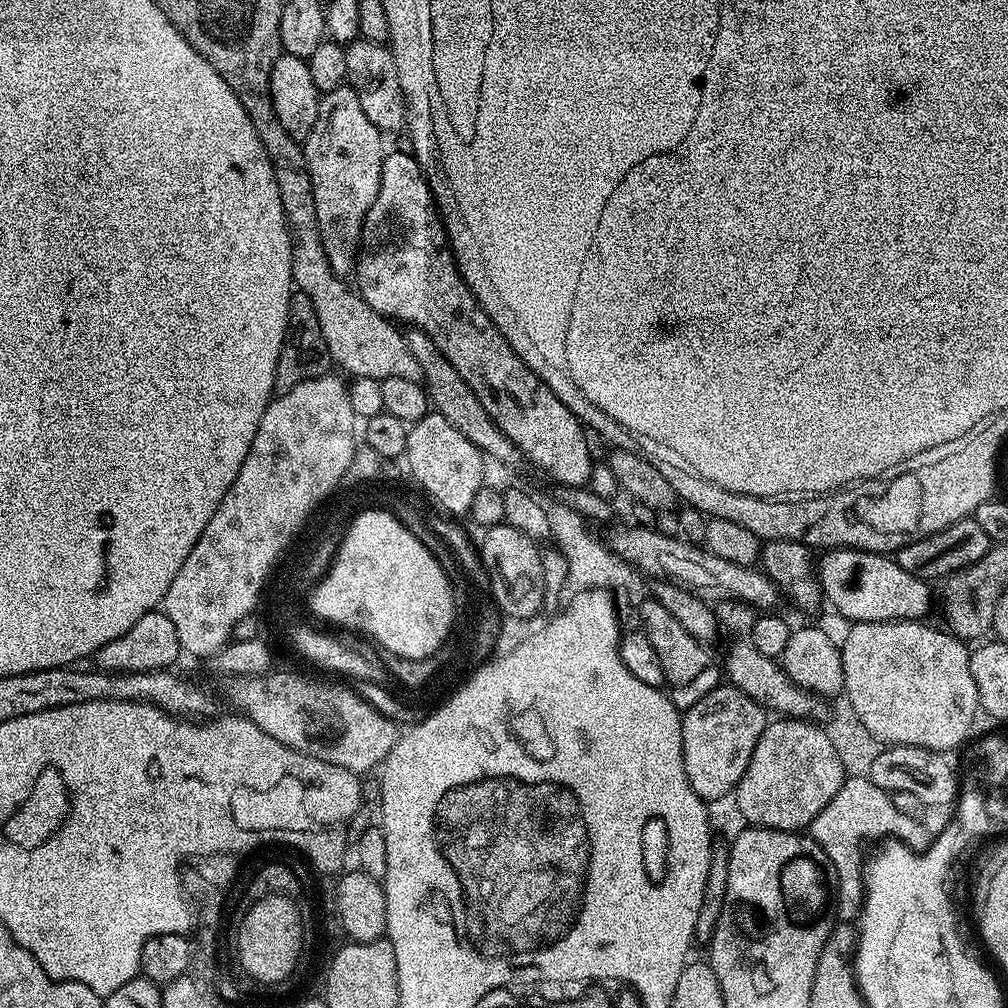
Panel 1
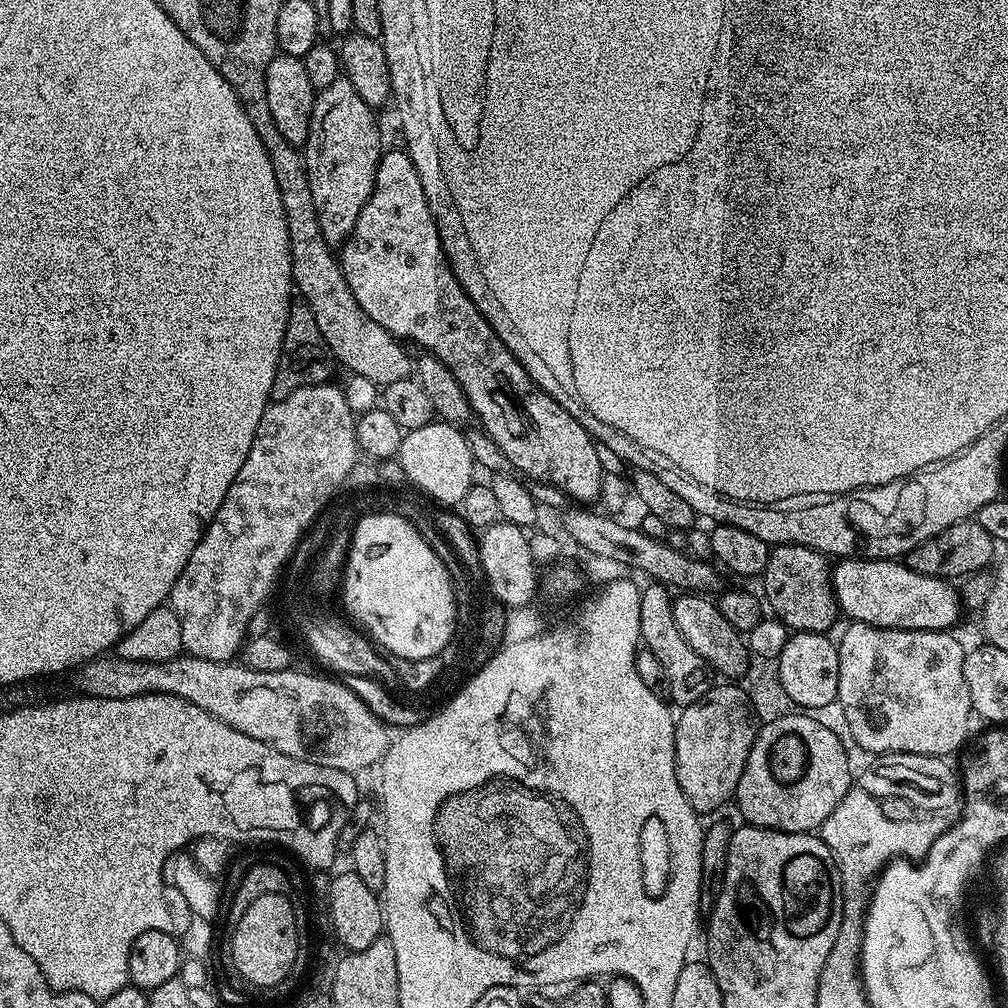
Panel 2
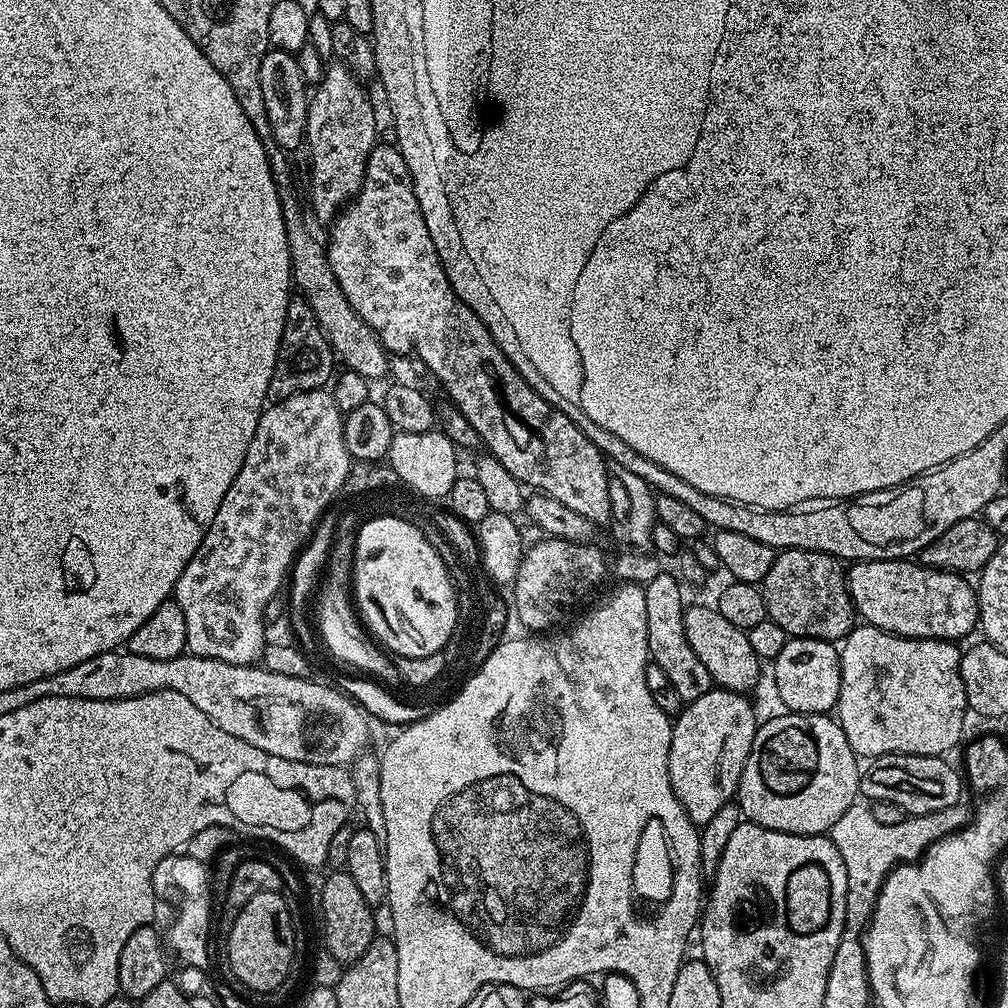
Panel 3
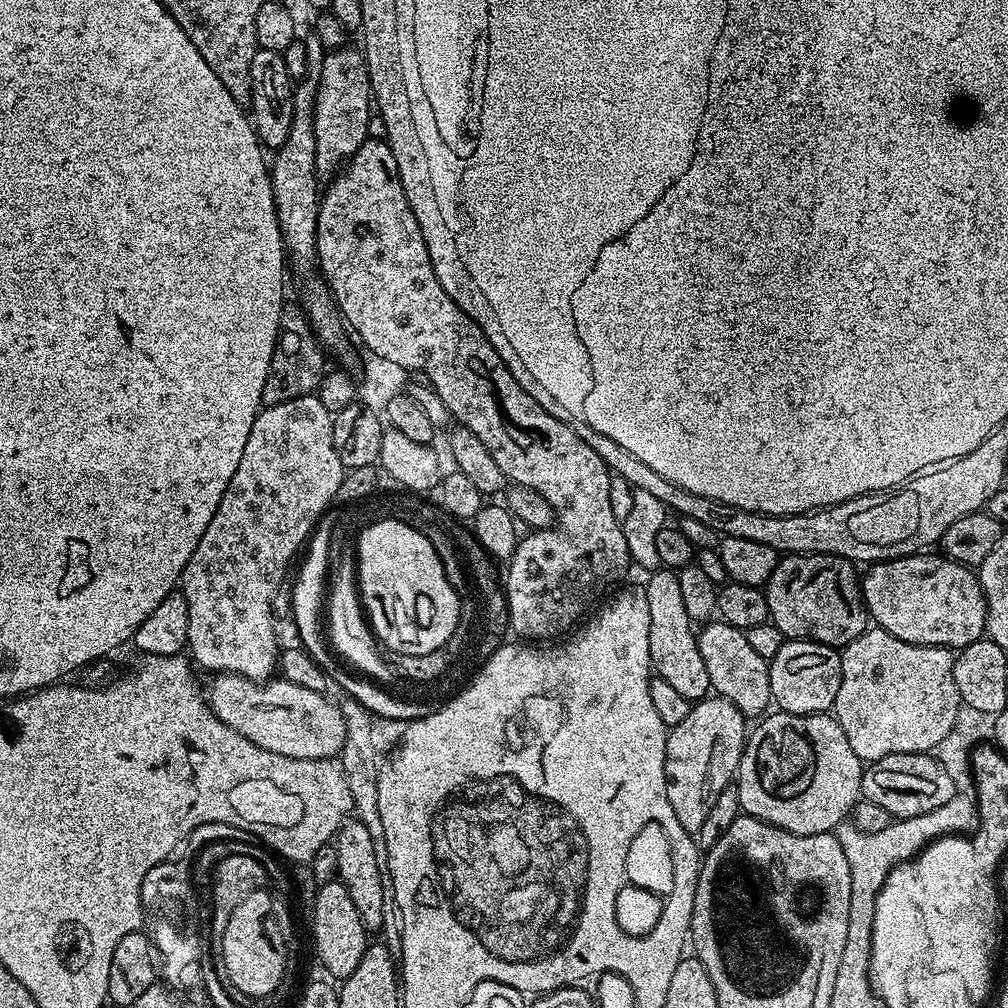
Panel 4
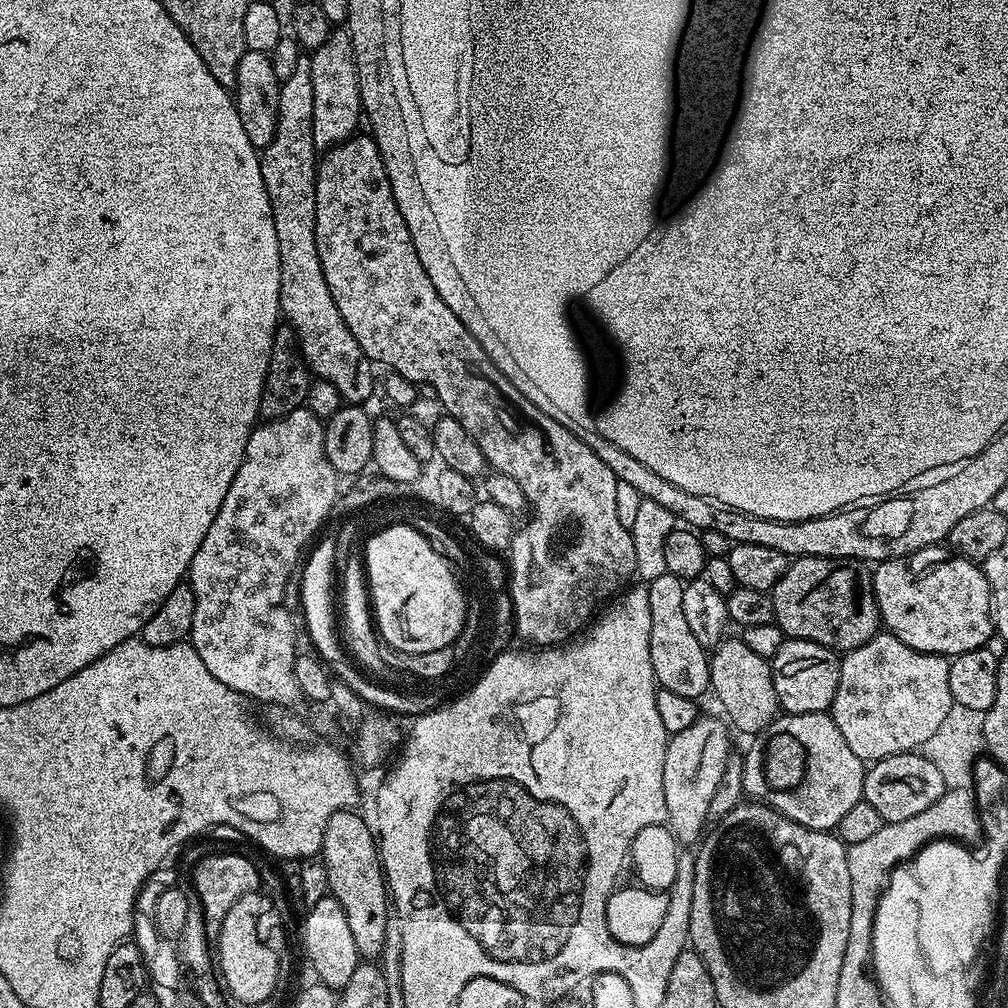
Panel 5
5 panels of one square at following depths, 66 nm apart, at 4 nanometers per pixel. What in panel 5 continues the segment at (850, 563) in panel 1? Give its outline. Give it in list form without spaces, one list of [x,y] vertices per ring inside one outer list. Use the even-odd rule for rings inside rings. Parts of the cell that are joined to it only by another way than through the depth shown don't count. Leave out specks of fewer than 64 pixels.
[[[933,546],[913,552],[911,556],[881,560],[871,569],[870,575],[883,627],[914,650],[951,658],[985,647],[988,639],[993,639],[992,603],[983,567],[955,554],[949,555],[949,560],[940,560],[938,549]]]

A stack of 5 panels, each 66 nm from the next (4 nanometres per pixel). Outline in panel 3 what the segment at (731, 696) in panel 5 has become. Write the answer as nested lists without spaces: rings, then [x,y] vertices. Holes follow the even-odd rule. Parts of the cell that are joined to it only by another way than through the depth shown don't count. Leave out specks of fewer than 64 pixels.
[[[689,603],[684,609],[684,629],[690,642],[690,650],[698,654],[702,666],[710,670],[713,685],[741,694],[751,693],[751,688],[760,680],[762,661],[750,646],[747,631],[733,626],[727,618],[722,618],[714,606]]]

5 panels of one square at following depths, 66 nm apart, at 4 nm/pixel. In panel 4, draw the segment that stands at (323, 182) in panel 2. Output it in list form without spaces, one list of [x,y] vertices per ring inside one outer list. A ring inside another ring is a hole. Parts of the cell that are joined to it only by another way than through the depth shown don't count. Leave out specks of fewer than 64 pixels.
[[[351,46],[325,51],[312,114],[317,177],[331,178],[348,163],[348,159],[369,139],[368,123],[371,120],[374,120],[374,97],[363,51]]]

